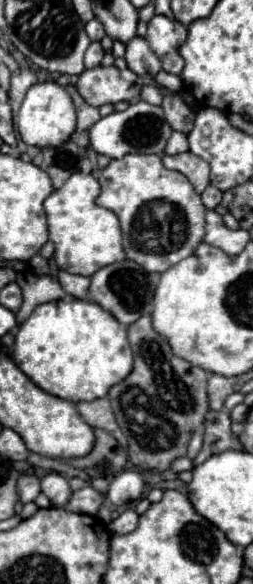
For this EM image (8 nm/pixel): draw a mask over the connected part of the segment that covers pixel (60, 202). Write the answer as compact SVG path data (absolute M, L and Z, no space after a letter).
M76 172L72 174L64 186L60 190L54 190L46 200L44 200L44 210L48 216L48 232L50 232L50 240L54 242L54 262L58 264L60 270L66 270L70 274L82 274L82 276L92 276L96 270L100 270L102 266L120 262L124 256L122 250L122 236L120 236L120 224L114 212L96 206L96 198L100 194L100 184L92 174L82 174Z

